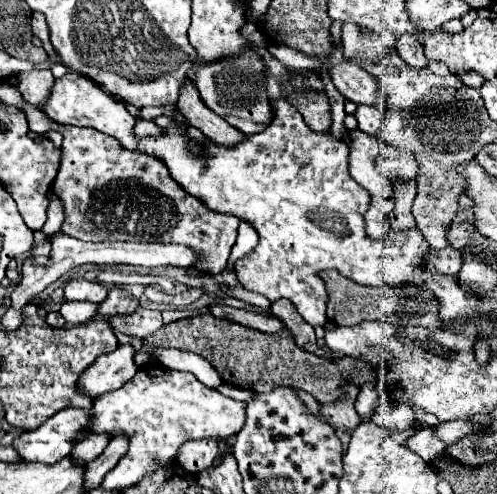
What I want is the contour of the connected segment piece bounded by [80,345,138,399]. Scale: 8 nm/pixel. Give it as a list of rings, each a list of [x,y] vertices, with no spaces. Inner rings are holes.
[[[120,345],[116,351],[100,355],[100,359],[96,359],[96,363],[80,377],[80,387],[84,387],[88,395],[94,395],[94,399],[122,387],[138,373],[134,355],[136,351],[132,345]]]

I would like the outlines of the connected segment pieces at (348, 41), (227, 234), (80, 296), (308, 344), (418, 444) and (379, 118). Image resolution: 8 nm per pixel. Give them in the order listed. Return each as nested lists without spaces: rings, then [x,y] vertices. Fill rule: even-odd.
[[[344,23],[342,41],[344,41],[344,57],[350,61],[356,61],[362,57],[376,59],[388,53],[396,37],[392,37],[390,33],[376,33],[376,31],[370,31],[364,35],[356,23]]]
[[[54,125],[54,131],[60,131],[64,141],[60,147],[60,169],[54,179],[54,189],[64,201],[66,221],[62,231],[82,239],[82,241],[136,241],[136,243],[180,243],[190,247],[198,257],[196,269],[206,273],[222,273],[228,263],[228,251],[236,241],[238,217],[222,215],[206,207],[198,197],[182,189],[170,175],[166,163],[148,153],[138,153],[126,149],[116,137],[74,125]]]
[[[76,277],[66,283],[64,287],[64,301],[90,301],[100,303],[108,295],[108,289],[100,283],[86,281],[82,277]]]
[[[288,299],[274,301],[272,313],[278,319],[282,319],[282,323],[286,323],[286,327],[292,333],[280,331],[276,335],[266,335],[266,333],[242,327],[238,323],[218,319],[218,317],[206,313],[206,315],[196,315],[190,319],[180,319],[180,321],[162,325],[156,333],[152,333],[144,339],[142,349],[148,355],[150,355],[152,347],[172,347],[172,349],[196,353],[212,363],[212,367],[218,371],[222,383],[238,387],[238,389],[248,389],[248,391],[256,391],[256,393],[272,391],[280,385],[292,385],[292,387],[304,389],[320,403],[334,403],[334,405],[322,405],[322,409],[320,409],[322,415],[328,419],[328,423],[334,429],[352,433],[360,425],[360,417],[354,409],[356,397],[360,393],[358,387],[376,379],[374,377],[376,373],[366,363],[356,363],[356,359],[348,359],[348,357],[332,359],[330,351],[320,349],[316,343],[314,327],[304,321],[304,317],[296,311],[292,301],[288,301]],[[294,339],[302,349],[294,343]],[[344,383],[354,383],[354,385],[344,385]]]
[[[422,427],[412,439],[408,439],[406,447],[416,451],[416,455],[420,455],[426,463],[436,463],[440,451],[446,449],[444,441],[436,437],[436,431],[432,427]]]
[[[358,105],[354,117],[358,119],[360,131],[380,137],[380,127],[384,123],[384,111],[380,111],[376,105]]]

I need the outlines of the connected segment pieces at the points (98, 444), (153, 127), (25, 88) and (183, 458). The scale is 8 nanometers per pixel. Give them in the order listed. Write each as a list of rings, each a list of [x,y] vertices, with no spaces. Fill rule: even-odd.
[[[106,433],[88,435],[86,439],[82,439],[82,441],[78,441],[78,443],[74,445],[72,453],[76,455],[76,461],[78,461],[78,463],[88,465],[90,461],[94,461],[94,459],[106,449],[108,441],[110,441],[110,437],[108,437]]]
[[[136,121],[134,135],[136,137],[156,137],[156,135],[164,135],[164,129],[158,127],[154,121]]]
[[[32,69],[18,75],[18,91],[22,93],[24,101],[32,103],[34,107],[44,107],[52,87],[54,87],[54,75],[50,69]]]
[[[214,439],[191,440],[180,445],[176,461],[182,469],[190,473],[198,473],[206,469],[208,465],[212,465],[216,455],[218,455],[218,441]]]

